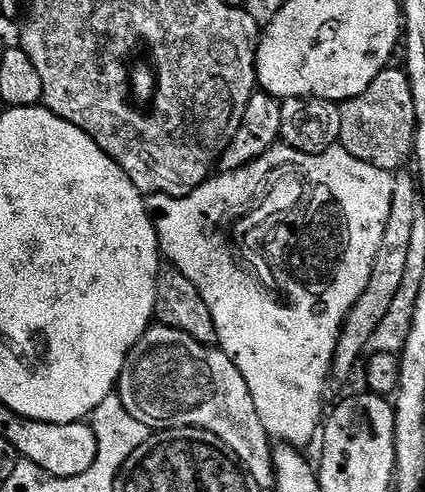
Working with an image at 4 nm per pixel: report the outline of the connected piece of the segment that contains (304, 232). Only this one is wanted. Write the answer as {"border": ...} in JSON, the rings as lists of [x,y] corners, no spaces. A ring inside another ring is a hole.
{"border":[[[276,145],[243,168],[216,174],[185,197],[178,199],[170,195],[167,199],[159,199],[159,212],[154,215],[154,220],[162,254],[171,258],[168,259],[170,266],[197,285],[205,305],[209,305],[209,313],[213,313],[218,346],[235,362],[237,369],[241,369],[241,377],[245,377],[245,385],[249,385],[249,393],[253,393],[253,405],[257,405],[261,425],[265,425],[268,435],[284,444],[303,449],[314,435],[316,438],[320,434],[325,419],[323,398],[327,395],[327,382],[333,379],[331,366],[335,360],[337,341],[348,313],[357,305],[373,277],[377,253],[389,225],[394,185],[395,175],[392,172],[377,169],[377,165],[369,165],[353,157],[342,145],[336,145],[322,155],[302,155],[286,145]]]}

